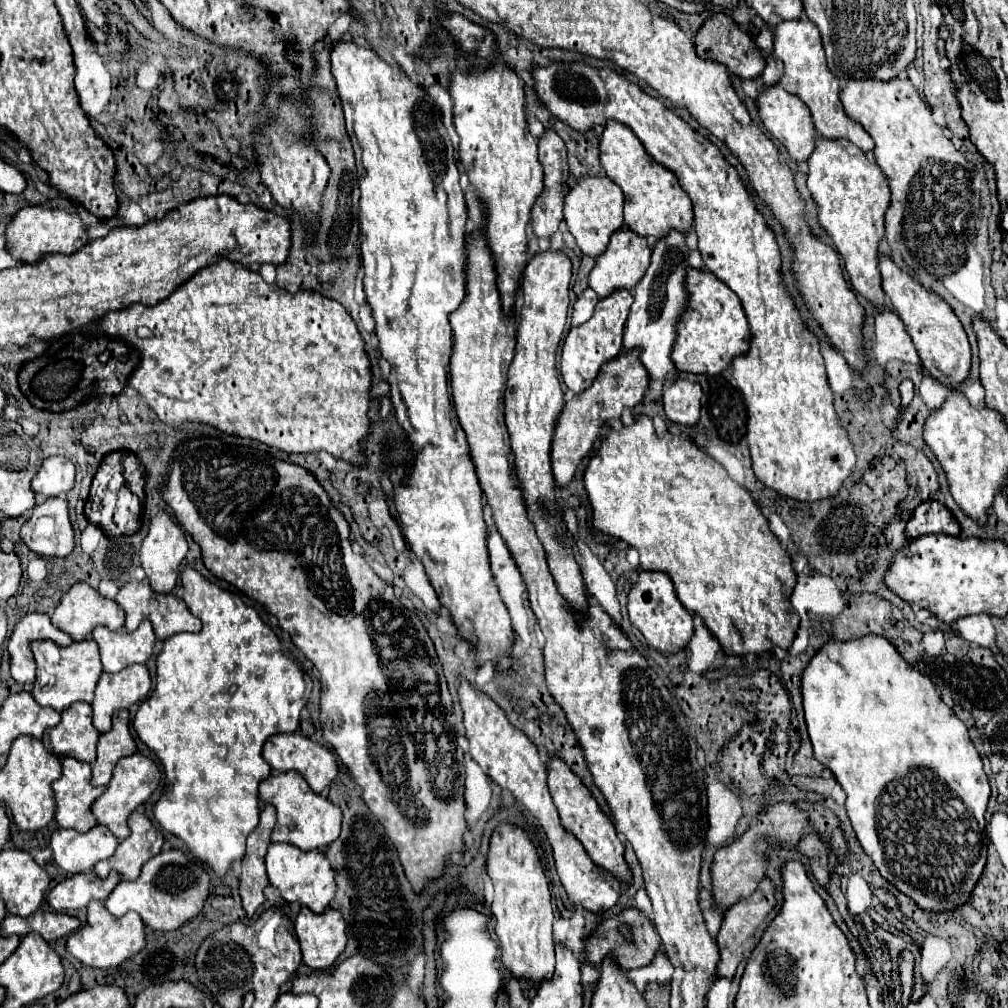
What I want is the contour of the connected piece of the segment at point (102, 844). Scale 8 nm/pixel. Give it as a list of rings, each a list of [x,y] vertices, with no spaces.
[[[100,824],[84,834],[76,830],[58,828],[50,838],[54,862],[70,874],[92,870],[96,862],[110,858],[116,846],[118,838],[106,826]]]

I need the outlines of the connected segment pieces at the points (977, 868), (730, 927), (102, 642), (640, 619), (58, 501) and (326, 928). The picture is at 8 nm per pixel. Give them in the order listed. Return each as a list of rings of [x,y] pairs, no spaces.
[[[866,634],[866,638],[856,638],[856,640],[846,640],[846,642],[830,640],[826,646],[822,646],[822,650],[818,650],[812,656],[812,660],[808,662],[808,666],[804,668],[804,672],[800,676],[800,682],[802,682],[804,718],[806,718],[810,742],[814,746],[814,756],[824,768],[834,772],[836,780],[844,788],[846,810],[848,810],[852,828],[854,828],[864,852],[872,858],[874,866],[880,870],[880,874],[890,884],[894,884],[900,892],[910,896],[924,910],[944,912],[944,910],[954,910],[960,904],[964,904],[970,898],[970,892],[972,892],[974,884],[978,882],[978,878],[984,870],[984,864],[986,864],[984,812],[986,812],[986,804],[990,798],[988,776],[984,774],[982,760],[980,760],[974,744],[968,738],[968,728],[964,726],[964,722],[952,712],[950,706],[946,706],[940,700],[932,680],[928,676],[924,676],[918,668],[910,666],[898,654],[898,650],[894,650],[894,646],[890,646],[890,642],[886,642],[886,638],[880,638],[876,634]]]
[[[764,878],[764,880],[758,884],[756,892],[754,892],[750,898],[744,898],[742,902],[736,902],[734,906],[730,906],[730,908],[724,912],[724,920],[722,920],[720,932],[718,932],[718,936],[716,936],[716,944],[718,944],[718,950],[720,950],[720,962],[718,962],[718,966],[716,966],[716,976],[718,976],[718,978],[728,978],[728,980],[732,980],[732,976],[734,976],[734,972],[736,972],[740,960],[742,960],[742,950],[744,950],[742,944],[744,944],[744,940],[748,940],[750,936],[754,936],[756,928],[764,922],[766,914],[774,908],[774,904],[776,904],[774,888],[772,888],[770,880]]]
[[[142,622],[136,632],[112,632],[106,626],[98,626],[92,632],[92,640],[100,646],[100,660],[104,672],[114,674],[130,664],[144,664],[152,656],[156,642],[150,622]]]
[[[640,572],[636,586],[628,594],[628,618],[646,638],[648,646],[664,654],[684,650],[694,634],[692,614],[682,606],[674,592],[672,580],[664,572]]]
[[[48,498],[44,504],[34,506],[32,516],[20,530],[26,546],[40,556],[68,556],[74,548],[74,530],[68,518],[68,502],[64,498]]]
[[[302,908],[294,930],[300,940],[302,960],[314,970],[330,968],[346,946],[346,922],[342,914],[332,908],[322,914]]]

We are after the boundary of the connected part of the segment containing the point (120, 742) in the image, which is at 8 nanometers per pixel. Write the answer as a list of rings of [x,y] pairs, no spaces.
[[[118,710],[114,712],[112,730],[106,734],[100,734],[98,758],[92,764],[92,786],[106,786],[112,778],[112,770],[116,762],[136,752],[136,744],[128,724],[130,724],[128,710]]]

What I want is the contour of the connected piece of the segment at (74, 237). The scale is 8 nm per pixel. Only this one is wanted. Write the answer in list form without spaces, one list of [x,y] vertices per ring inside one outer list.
[[[28,206],[18,210],[12,216],[12,222],[6,228],[6,250],[14,260],[22,262],[36,262],[44,254],[74,254],[88,242],[86,228],[80,216],[72,216],[62,208],[42,208],[42,206]]]

